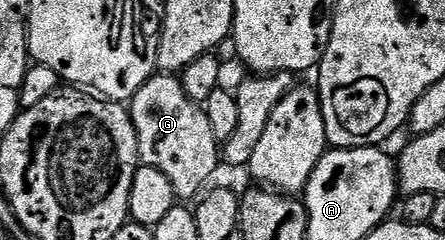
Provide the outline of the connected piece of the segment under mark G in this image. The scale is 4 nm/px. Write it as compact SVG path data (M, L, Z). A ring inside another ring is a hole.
M165 72L155 73L153 78L149 78L142 85L140 92L136 92L136 96L130 99L128 109L136 128L141 165L164 172L164 176L172 180L172 188L179 199L197 199L211 185L210 177L217 172L218 166L220 167L220 144L216 136L212 136L212 124L208 124L205 109L199 103L193 102L188 92L184 92L181 77Z

